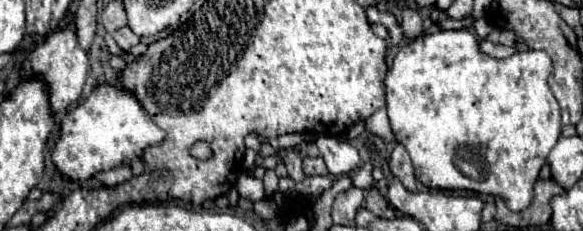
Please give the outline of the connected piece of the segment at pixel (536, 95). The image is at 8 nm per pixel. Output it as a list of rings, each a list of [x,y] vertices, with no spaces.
[[[437,30],[435,34],[425,34],[421,38],[415,38],[413,42],[407,42],[399,48],[391,70],[387,72],[385,78],[385,94],[387,94],[387,114],[389,114],[389,122],[395,134],[395,140],[399,144],[403,144],[411,156],[413,168],[415,168],[415,176],[427,186],[427,188],[443,188],[443,190],[473,190],[479,194],[493,194],[505,200],[507,208],[513,212],[523,212],[525,208],[529,208],[531,200],[533,200],[533,184],[537,182],[539,170],[543,168],[551,148],[555,146],[555,142],[559,140],[561,134],[561,110],[559,104],[547,84],[547,76],[551,72],[551,58],[547,56],[547,52],[543,50],[525,50],[525,52],[517,52],[505,60],[495,60],[485,56],[479,50],[479,44],[475,40],[475,36],[469,30]]]

